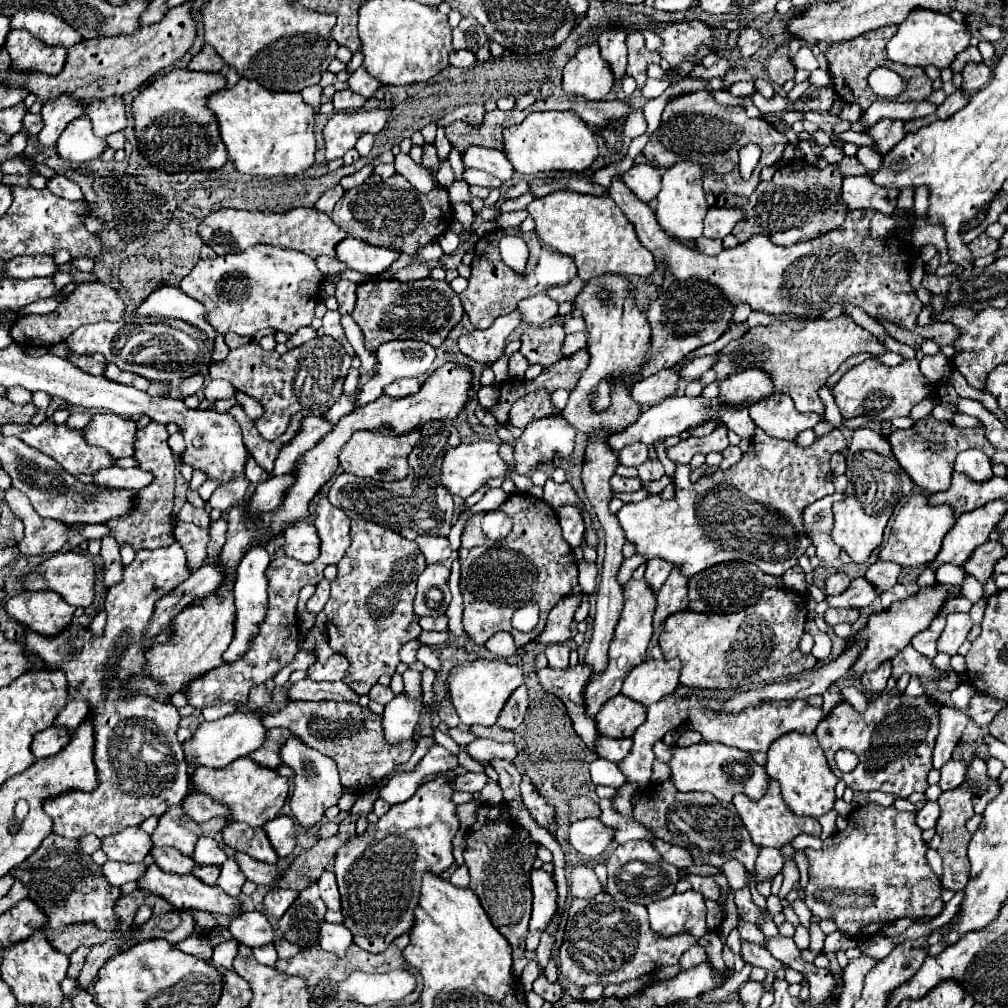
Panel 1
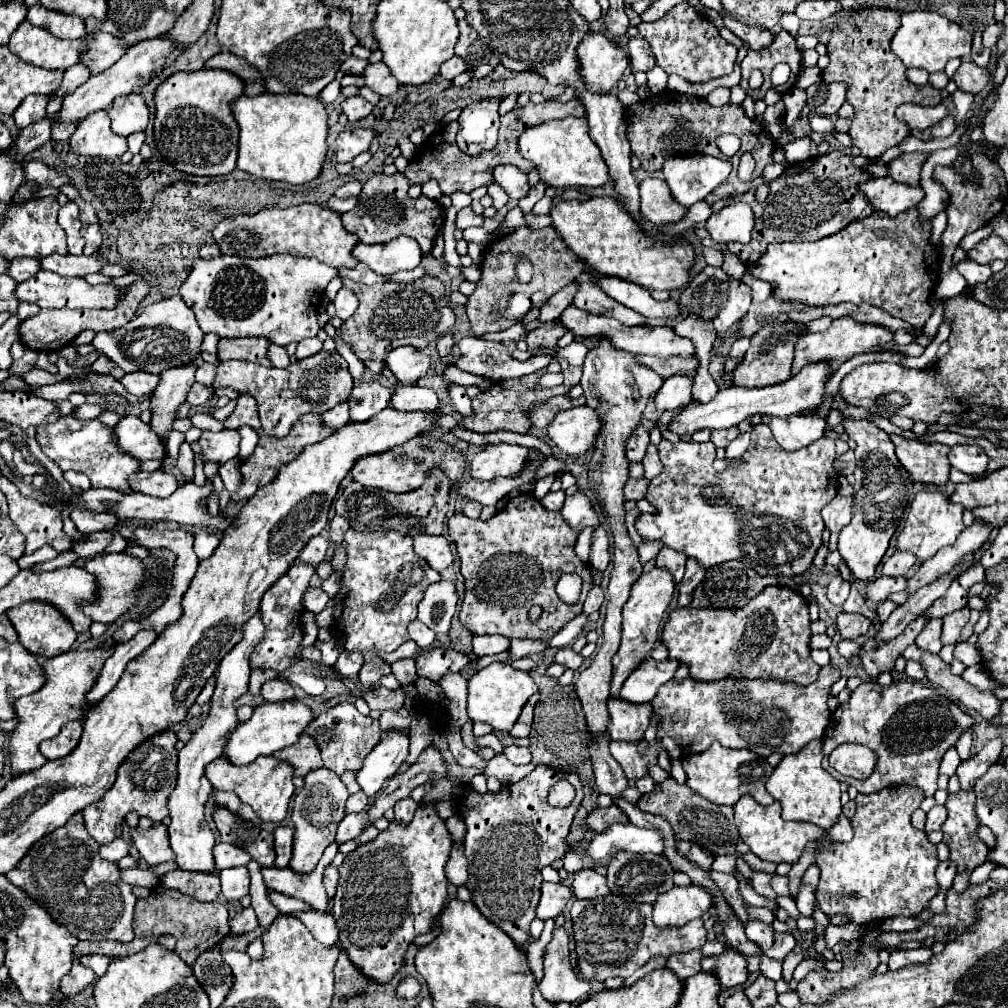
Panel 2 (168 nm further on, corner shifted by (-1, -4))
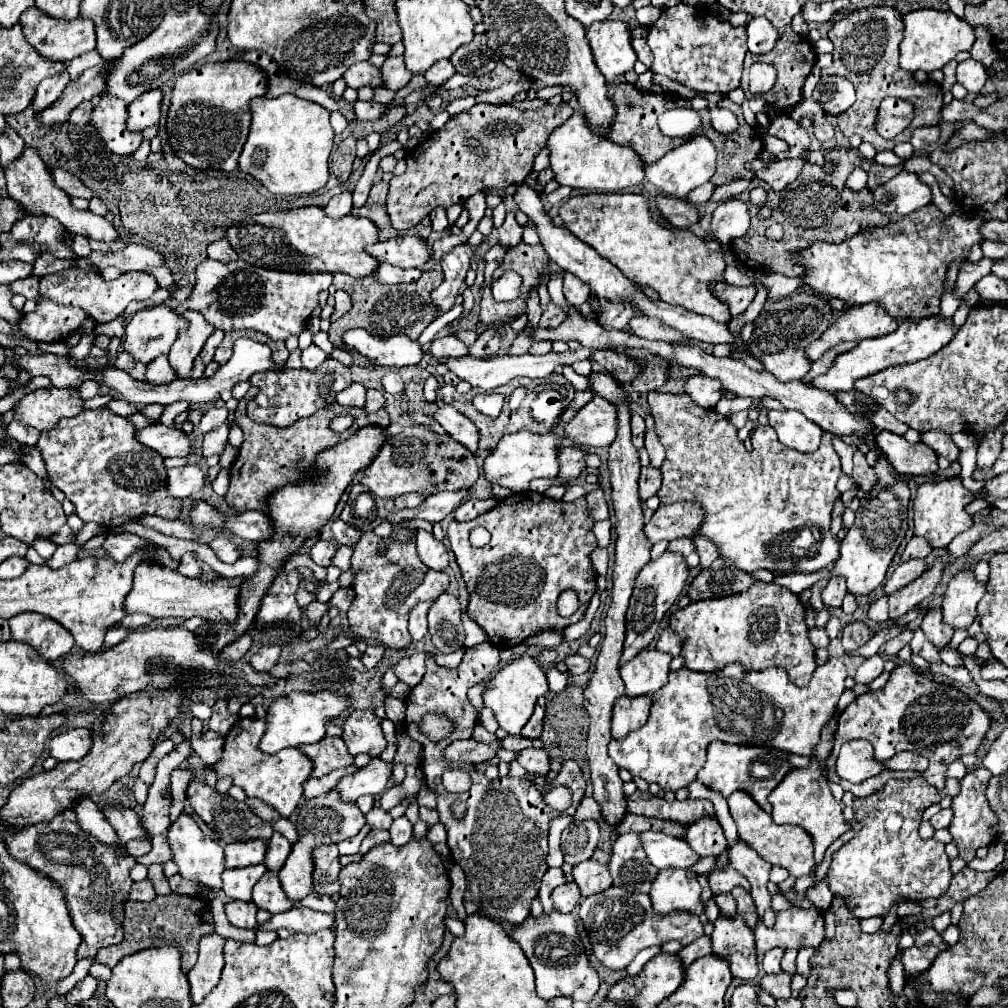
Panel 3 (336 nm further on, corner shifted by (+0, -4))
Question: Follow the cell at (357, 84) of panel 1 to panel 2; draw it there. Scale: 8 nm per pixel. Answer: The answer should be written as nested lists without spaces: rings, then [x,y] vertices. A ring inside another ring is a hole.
[[[371,63],[365,69],[365,85],[379,95],[393,95],[399,89],[397,79],[391,75],[385,63]]]

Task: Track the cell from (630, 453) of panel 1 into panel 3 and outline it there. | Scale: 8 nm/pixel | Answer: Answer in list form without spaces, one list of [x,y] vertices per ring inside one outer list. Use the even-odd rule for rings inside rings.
[[[632,413],[632,443],[636,449],[644,447],[644,433],[646,433],[644,419],[638,413]]]

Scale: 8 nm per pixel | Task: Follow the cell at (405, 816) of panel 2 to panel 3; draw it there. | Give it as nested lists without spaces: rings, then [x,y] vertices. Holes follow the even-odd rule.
[[[406,815],[394,819],[392,827],[390,827],[390,841],[396,845],[396,847],[402,847],[404,843],[408,843],[412,837],[412,823],[408,821]]]

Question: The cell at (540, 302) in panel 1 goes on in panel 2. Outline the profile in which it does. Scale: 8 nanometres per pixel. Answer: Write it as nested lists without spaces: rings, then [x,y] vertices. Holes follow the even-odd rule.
[[[569,283],[567,287],[563,287],[563,291],[559,291],[557,295],[553,295],[543,307],[541,307],[541,317],[539,321],[545,323],[545,321],[553,321],[553,319],[559,319],[563,309],[571,305],[571,299],[575,297],[575,291],[579,289],[579,283]]]

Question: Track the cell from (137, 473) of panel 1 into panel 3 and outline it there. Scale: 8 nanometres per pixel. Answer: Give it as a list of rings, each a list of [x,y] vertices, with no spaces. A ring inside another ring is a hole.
[[[184,465],[178,469],[168,469],[166,491],[172,497],[184,499],[184,497],[190,497],[192,493],[200,491],[204,481],[206,481],[206,475],[196,465]]]

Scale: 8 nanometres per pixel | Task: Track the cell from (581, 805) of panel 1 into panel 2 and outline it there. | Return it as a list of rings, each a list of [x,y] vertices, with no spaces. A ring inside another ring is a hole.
[[[611,805],[607,809],[595,809],[589,817],[587,817],[587,827],[593,831],[605,831],[611,823],[629,823],[627,815],[623,815],[623,811],[619,811],[619,807]]]

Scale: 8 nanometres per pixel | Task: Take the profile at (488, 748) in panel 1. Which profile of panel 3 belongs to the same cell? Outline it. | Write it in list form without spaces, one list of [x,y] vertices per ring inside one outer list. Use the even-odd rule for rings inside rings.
[[[524,749],[518,753],[518,763],[530,773],[546,773],[548,771],[548,755],[544,749]]]

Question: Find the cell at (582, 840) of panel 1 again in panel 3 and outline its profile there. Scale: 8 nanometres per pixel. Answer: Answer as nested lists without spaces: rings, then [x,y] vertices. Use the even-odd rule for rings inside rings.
[[[644,831],[640,833],[640,841],[650,863],[658,869],[668,869],[668,867],[686,869],[700,859],[698,855],[694,855],[694,851],[688,847],[684,839],[676,839],[664,833]]]

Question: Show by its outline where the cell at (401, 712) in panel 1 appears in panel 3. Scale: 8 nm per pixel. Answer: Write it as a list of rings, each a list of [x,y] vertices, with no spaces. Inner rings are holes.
[[[374,757],[350,777],[344,777],[336,785],[336,791],[344,801],[356,801],[360,795],[380,795],[392,779],[392,769],[392,761],[382,761],[380,757]]]

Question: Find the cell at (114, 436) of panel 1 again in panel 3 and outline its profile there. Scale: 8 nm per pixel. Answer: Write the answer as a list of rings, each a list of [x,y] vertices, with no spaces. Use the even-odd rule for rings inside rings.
[[[162,423],[136,431],[136,441],[162,457],[186,457],[190,451],[190,439],[186,433],[176,427],[164,427]]]

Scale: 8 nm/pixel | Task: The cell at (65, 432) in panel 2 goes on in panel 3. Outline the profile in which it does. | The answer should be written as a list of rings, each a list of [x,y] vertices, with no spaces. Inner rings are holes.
[[[106,407],[94,411],[82,411],[76,417],[60,419],[56,427],[50,431],[42,431],[36,443],[36,449],[42,453],[50,481],[54,487],[62,489],[66,497],[76,505],[76,515],[84,521],[98,523],[102,527],[118,527],[124,525],[142,513],[160,515],[164,519],[178,519],[182,511],[182,501],[166,495],[166,467],[162,465],[162,457],[148,447],[142,447],[134,439],[134,425],[124,417],[114,415]]]

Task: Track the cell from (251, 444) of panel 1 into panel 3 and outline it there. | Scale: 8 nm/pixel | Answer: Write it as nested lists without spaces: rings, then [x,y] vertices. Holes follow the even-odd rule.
[[[250,387],[250,391],[240,399],[240,405],[234,411],[236,423],[244,431],[244,443],[240,447],[240,453],[238,453],[236,461],[230,467],[230,489],[226,493],[226,501],[238,513],[244,513],[244,511],[266,511],[264,501],[270,495],[270,491],[274,491],[278,487],[284,487],[284,485],[296,481],[302,473],[310,471],[318,451],[322,451],[326,447],[332,447],[332,445],[336,445],[340,441],[346,441],[350,435],[354,435],[364,425],[380,425],[380,427],[388,427],[390,425],[388,413],[384,409],[376,411],[374,415],[370,415],[370,413],[366,413],[362,409],[352,409],[350,411],[350,407],[340,407],[334,401],[330,407],[324,407],[322,411],[316,411],[310,417],[306,417],[302,421],[296,421],[290,427],[278,429],[278,427],[256,423],[256,421],[252,421],[248,417],[246,405],[248,405],[250,399],[256,397],[256,393],[258,393],[258,389]],[[342,413],[344,415],[352,415],[354,423],[352,423],[352,427],[348,431],[336,433],[336,431],[330,429],[330,423],[332,423],[334,417],[338,417]]]

